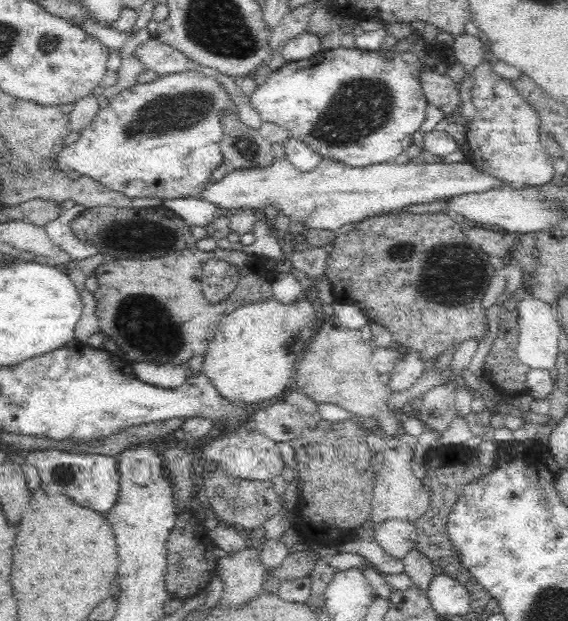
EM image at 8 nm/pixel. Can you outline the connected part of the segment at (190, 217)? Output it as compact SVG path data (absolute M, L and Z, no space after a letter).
M194 195L163 201L162 205L184 219L186 224L192 224L192 226L205 227L216 218L217 206Z

